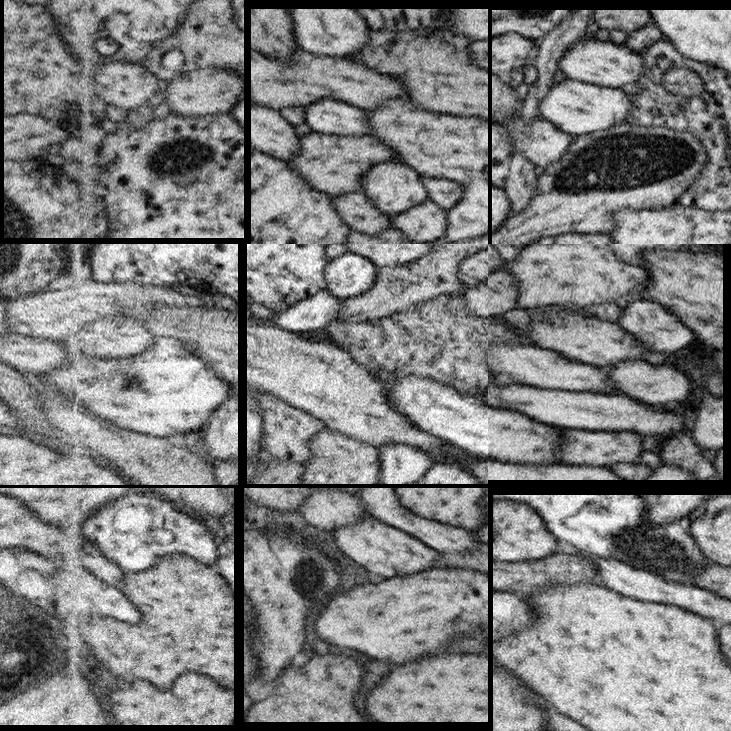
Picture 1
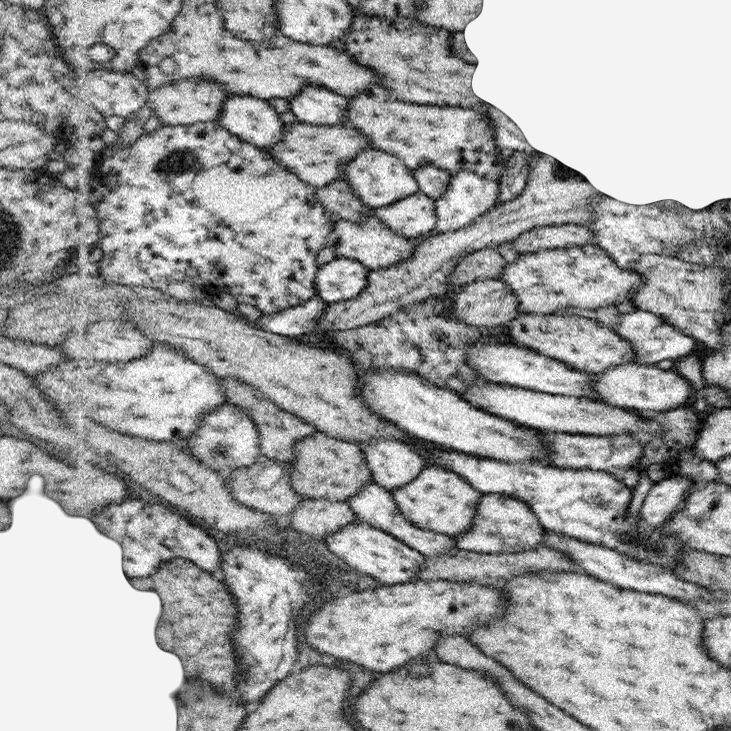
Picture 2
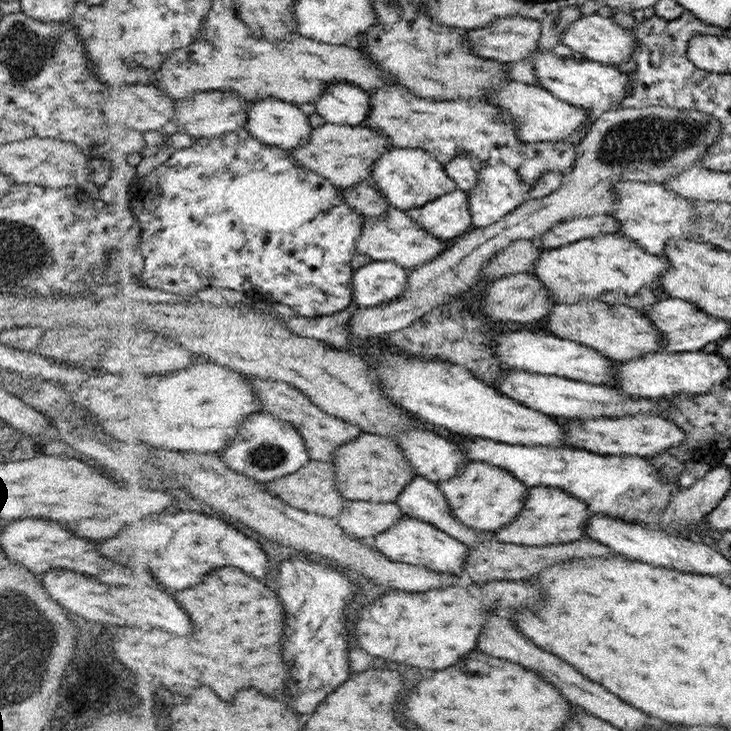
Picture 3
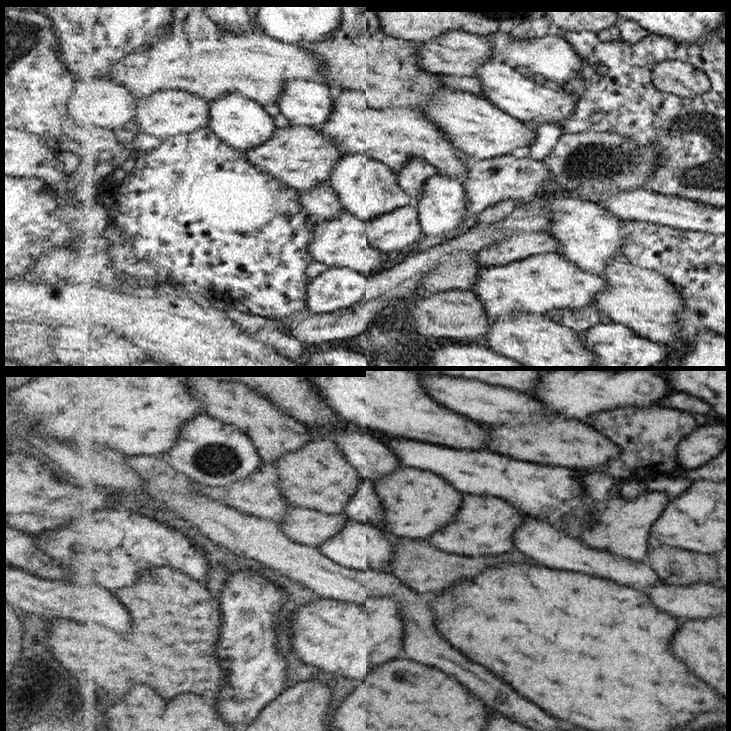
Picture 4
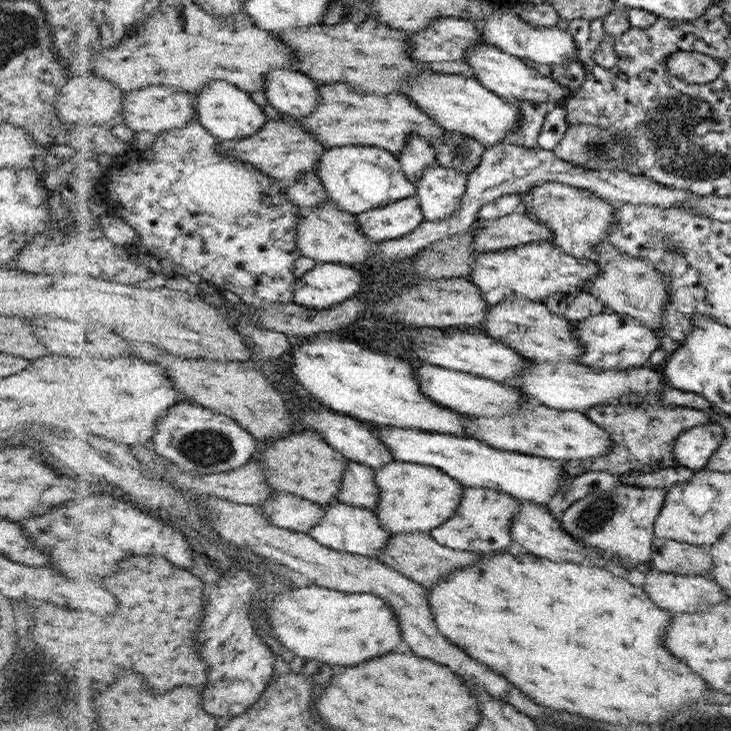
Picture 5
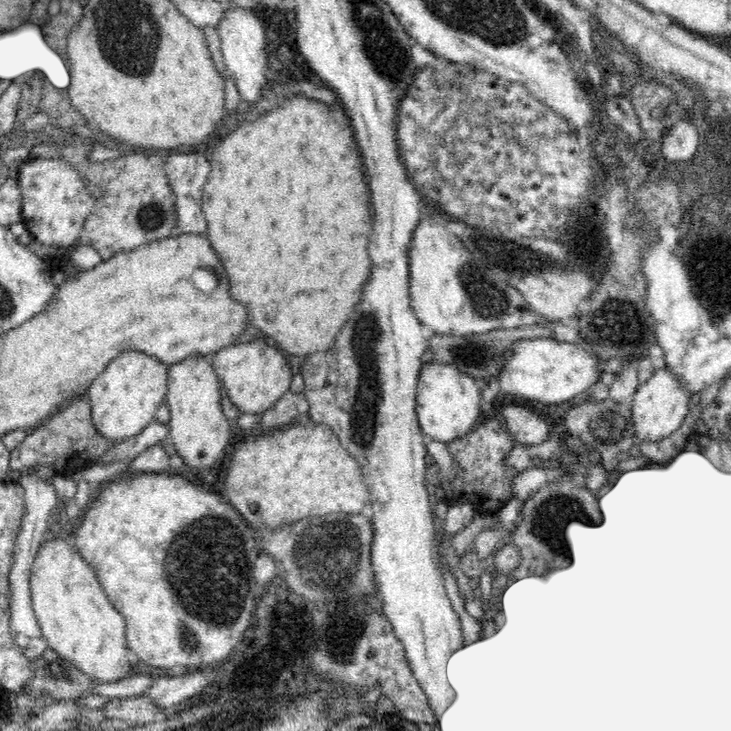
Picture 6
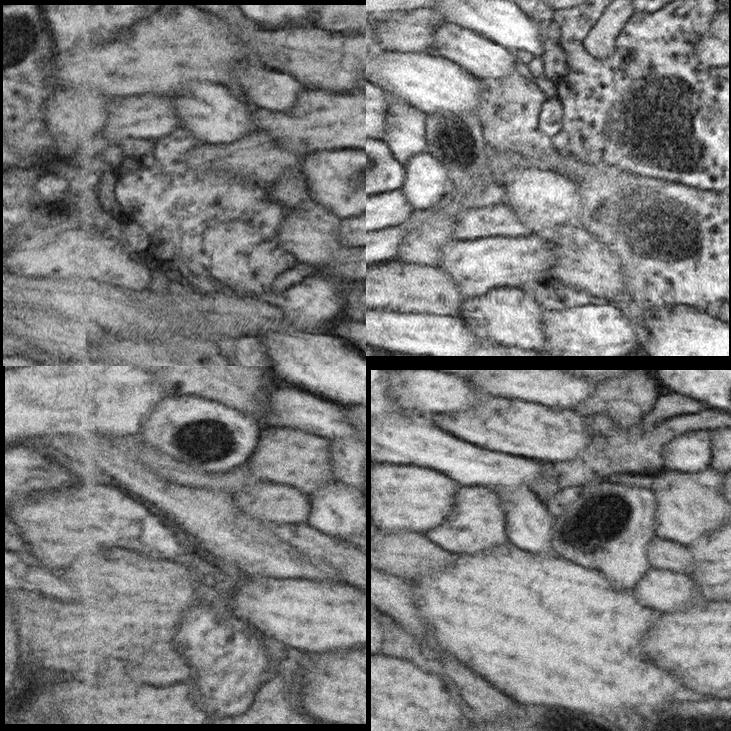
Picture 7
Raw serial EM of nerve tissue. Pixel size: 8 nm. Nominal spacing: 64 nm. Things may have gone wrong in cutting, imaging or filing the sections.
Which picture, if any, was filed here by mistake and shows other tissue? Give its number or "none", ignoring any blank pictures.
6

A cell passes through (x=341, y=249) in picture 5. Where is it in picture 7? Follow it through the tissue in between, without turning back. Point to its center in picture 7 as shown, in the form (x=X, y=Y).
(x=312, y=232)

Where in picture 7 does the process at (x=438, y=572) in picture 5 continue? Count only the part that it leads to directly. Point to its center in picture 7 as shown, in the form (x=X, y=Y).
(x=404, y=554)

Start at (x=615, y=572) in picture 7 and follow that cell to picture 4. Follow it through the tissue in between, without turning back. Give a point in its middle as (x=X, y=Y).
(x=623, y=527)

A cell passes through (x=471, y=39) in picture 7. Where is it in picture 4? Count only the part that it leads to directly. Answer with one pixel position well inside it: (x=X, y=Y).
(x=521, y=97)

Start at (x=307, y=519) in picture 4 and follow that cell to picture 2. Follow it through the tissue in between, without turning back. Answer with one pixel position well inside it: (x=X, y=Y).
(x=323, y=517)

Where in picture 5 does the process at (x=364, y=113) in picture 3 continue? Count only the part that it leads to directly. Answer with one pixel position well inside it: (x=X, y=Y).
(x=294, y=92)

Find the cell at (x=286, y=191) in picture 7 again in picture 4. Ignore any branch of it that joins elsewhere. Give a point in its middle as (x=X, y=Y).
(x=322, y=201)

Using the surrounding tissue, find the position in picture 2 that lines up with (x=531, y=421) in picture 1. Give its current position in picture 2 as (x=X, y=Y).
(x=539, y=429)

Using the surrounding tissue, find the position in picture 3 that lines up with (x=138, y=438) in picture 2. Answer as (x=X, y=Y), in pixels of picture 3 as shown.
(x=188, y=449)

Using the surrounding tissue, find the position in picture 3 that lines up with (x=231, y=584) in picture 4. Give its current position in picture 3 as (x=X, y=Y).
(x=283, y=579)

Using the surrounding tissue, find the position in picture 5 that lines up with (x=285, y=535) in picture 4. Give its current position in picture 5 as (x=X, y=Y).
(x=280, y=524)

